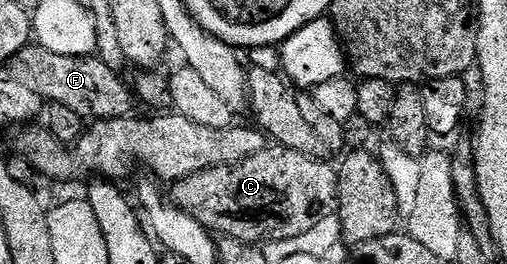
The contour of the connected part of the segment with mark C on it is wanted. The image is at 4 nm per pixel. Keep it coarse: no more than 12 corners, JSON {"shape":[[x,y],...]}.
{"shape":[[268,145],[171,184],[207,231],[267,245],[338,211],[338,171]]}

